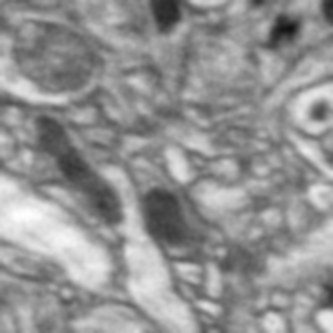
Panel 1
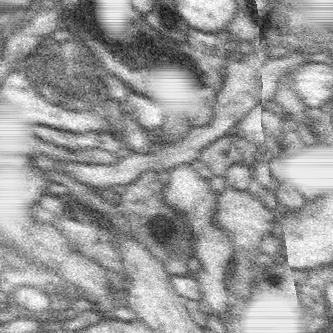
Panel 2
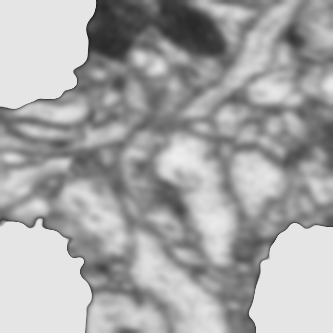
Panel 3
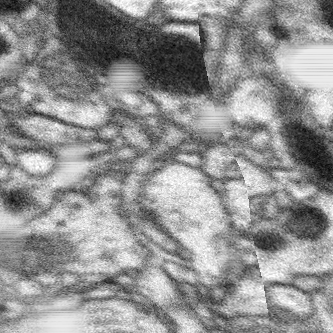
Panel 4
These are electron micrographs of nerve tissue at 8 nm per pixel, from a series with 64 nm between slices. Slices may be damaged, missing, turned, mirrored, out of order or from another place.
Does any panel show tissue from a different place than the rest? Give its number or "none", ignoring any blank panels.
none

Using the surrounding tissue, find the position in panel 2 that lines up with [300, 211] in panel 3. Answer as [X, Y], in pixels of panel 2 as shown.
[285, 201]

